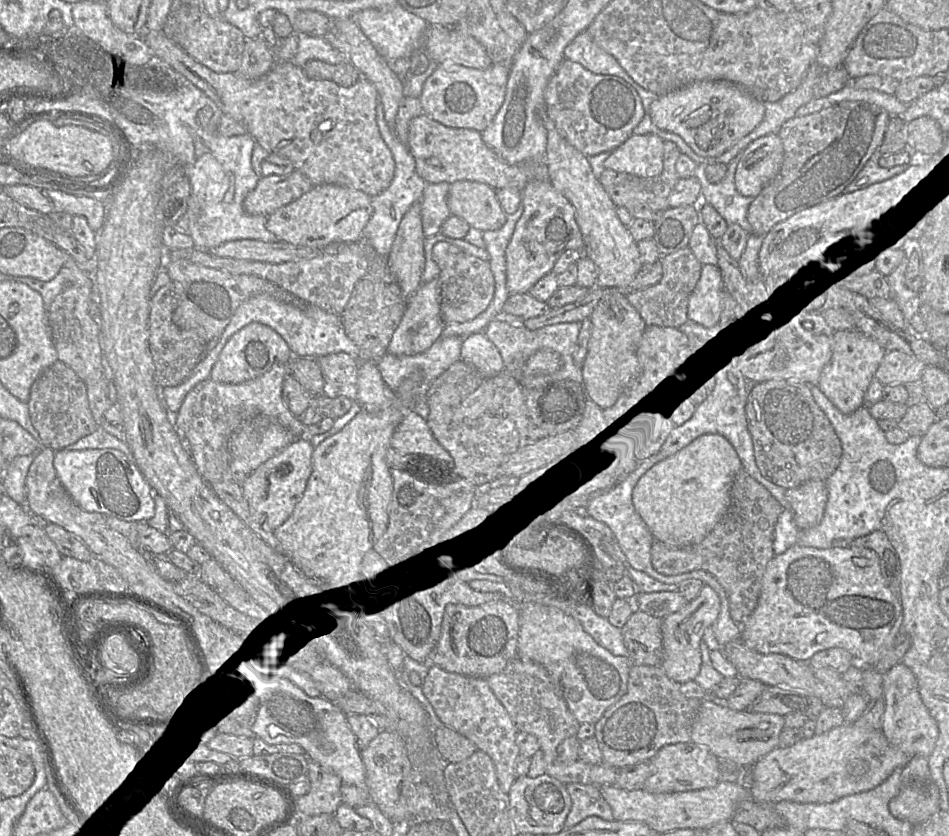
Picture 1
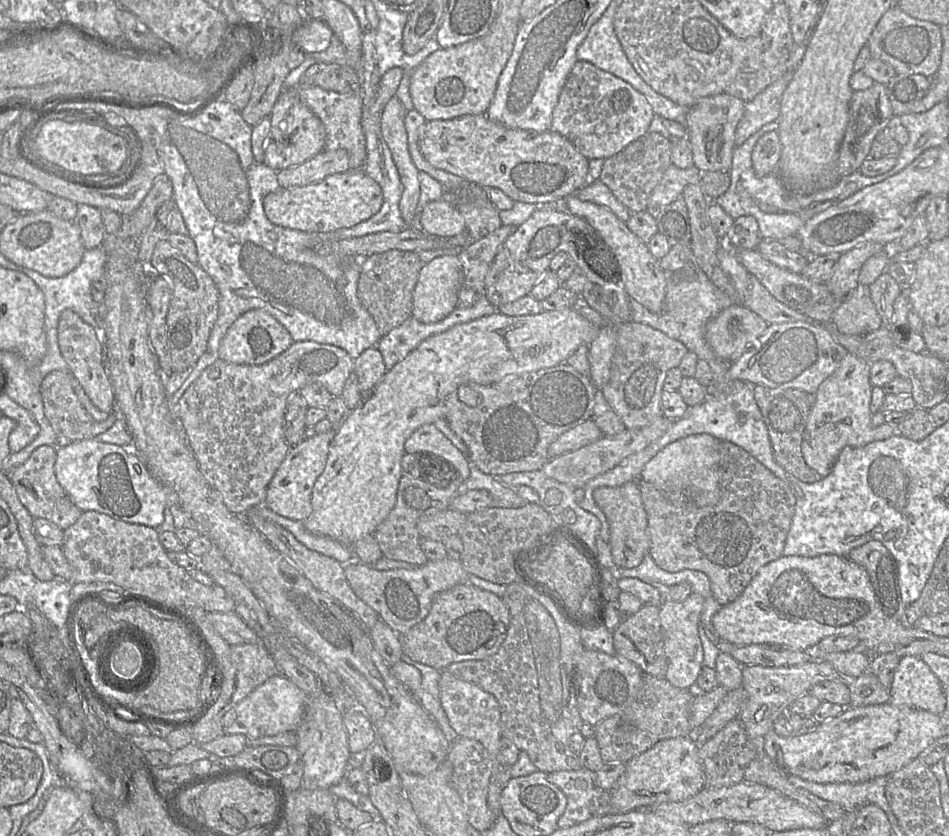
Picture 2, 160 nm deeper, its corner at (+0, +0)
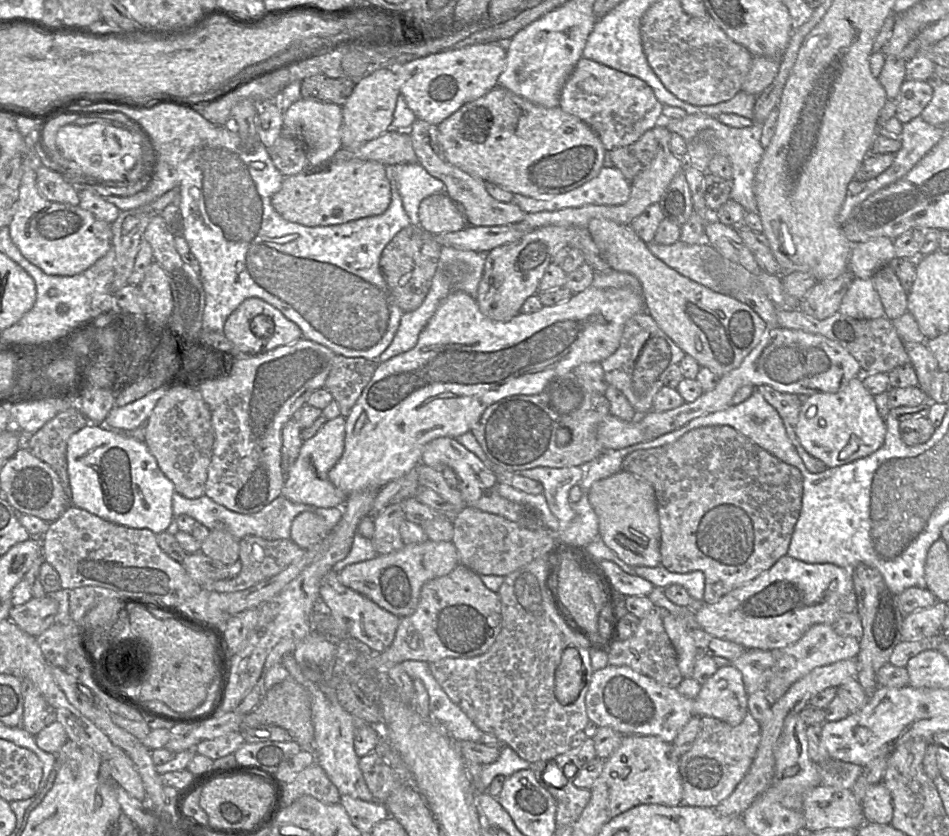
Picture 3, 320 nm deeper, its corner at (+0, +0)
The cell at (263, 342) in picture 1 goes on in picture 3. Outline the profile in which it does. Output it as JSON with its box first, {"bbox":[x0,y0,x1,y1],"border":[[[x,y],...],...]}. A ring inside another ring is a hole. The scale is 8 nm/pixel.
{"bbox":[224,297,301,354],"border":[[[256,297],[244,300],[227,318],[224,325],[225,337],[245,354],[262,354],[277,347],[292,344],[301,339],[301,329],[288,320],[278,309]]]}

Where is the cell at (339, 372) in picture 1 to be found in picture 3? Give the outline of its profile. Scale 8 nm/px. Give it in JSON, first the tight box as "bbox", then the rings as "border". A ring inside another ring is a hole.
{"bbox":[198,338,335,514],"border":[[[301,338],[266,353],[235,357],[229,376],[207,381],[198,388],[210,410],[215,435],[204,495],[240,514],[254,514],[281,495],[286,477],[281,465],[282,430],[295,412],[306,404],[309,396],[324,387],[335,356],[331,349]]]}

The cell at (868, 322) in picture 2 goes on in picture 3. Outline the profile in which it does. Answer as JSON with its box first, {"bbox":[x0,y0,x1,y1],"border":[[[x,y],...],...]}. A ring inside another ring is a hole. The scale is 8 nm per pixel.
{"bbox":[838,278,885,319],"border":[[[853,278],[838,312],[854,319],[876,319],[885,316],[880,297],[872,278]]]}

